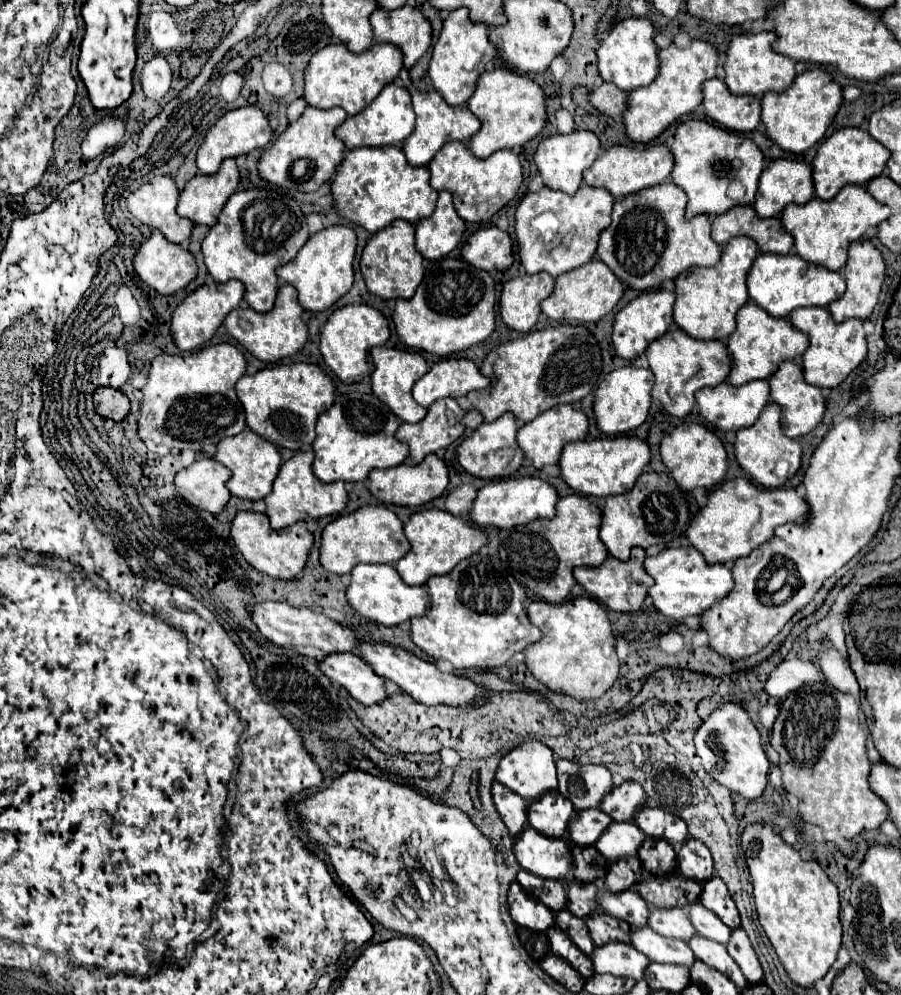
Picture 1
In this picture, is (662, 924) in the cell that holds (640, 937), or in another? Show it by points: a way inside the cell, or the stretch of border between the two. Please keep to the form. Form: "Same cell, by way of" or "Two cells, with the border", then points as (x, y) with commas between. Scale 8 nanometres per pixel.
Two cells, with the border (647, 925), (649, 925), (653, 930), (655, 930), (657, 934), (661, 934), (661, 936), (666, 936), (669, 938), (678, 938), (679, 940), (686, 941)

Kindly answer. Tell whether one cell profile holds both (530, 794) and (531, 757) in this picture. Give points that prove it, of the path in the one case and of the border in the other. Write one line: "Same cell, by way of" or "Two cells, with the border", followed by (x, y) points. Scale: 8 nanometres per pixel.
Same cell, by way of (540, 776)

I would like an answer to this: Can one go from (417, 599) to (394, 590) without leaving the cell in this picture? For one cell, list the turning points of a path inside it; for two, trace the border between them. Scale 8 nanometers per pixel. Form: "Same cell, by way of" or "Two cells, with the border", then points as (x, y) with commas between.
Same cell, by way of (406, 593)

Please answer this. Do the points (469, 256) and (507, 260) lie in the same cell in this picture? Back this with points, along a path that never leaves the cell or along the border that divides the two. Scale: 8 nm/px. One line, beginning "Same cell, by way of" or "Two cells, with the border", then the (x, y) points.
Same cell, by way of (488, 244), (506, 260)

